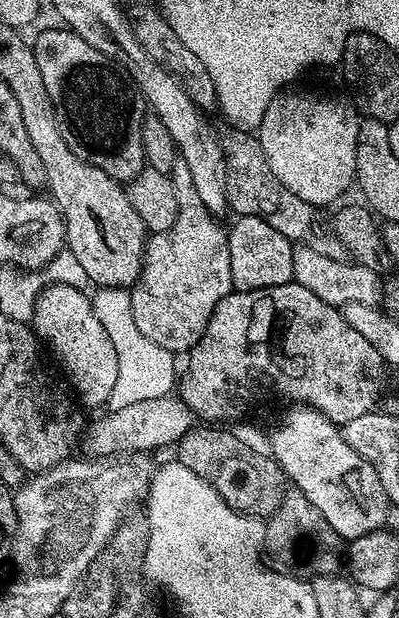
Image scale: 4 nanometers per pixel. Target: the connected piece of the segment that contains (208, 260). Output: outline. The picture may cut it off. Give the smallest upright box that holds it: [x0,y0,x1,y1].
[130,162,234,353]

